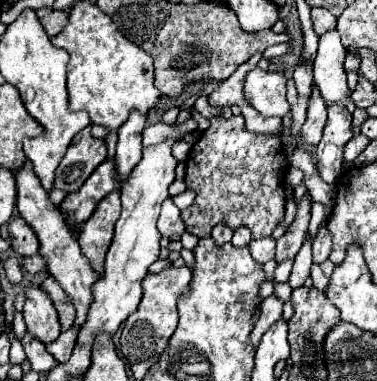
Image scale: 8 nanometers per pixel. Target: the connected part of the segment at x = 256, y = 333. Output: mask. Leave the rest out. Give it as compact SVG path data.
M267 298L263 304L261 304L261 317L257 320L253 332L251 332L251 342L253 346L257 348L259 346L259 340L261 336L267 332L267 328L281 318L281 312L283 312L283 304L277 300L277 298Z

